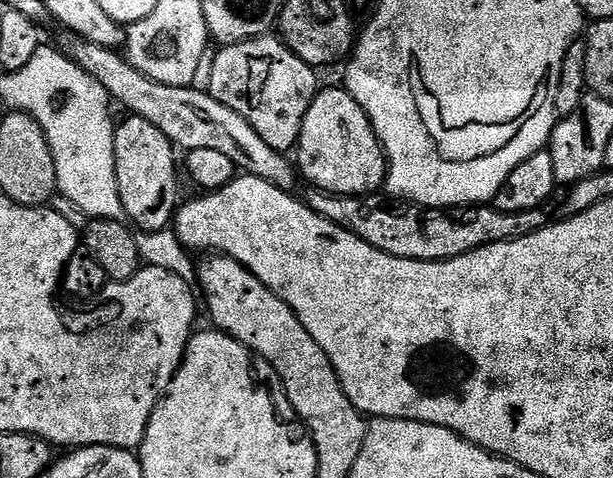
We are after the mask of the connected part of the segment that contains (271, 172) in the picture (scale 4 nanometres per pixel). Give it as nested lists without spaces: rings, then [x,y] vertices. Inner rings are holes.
[[[67,33],[65,37],[60,46],[66,57],[84,68],[88,76],[104,84],[111,99],[117,105],[119,102],[126,112],[148,120],[148,124],[156,124],[156,128],[160,128],[160,132],[164,132],[164,136],[168,136],[175,147],[182,149],[183,146],[186,152],[196,148],[212,148],[228,156],[228,160],[232,160],[235,167],[249,177],[263,178],[287,192],[293,191],[293,186],[300,182],[295,163],[291,159],[289,162],[286,159],[289,157],[283,151],[268,148],[268,144],[256,136],[256,128],[252,128],[252,124],[248,124],[240,112],[232,112],[232,108],[220,104],[220,100],[213,98],[205,89],[160,84],[144,76],[144,72],[132,68],[132,64],[117,49],[85,42],[72,33]]]

